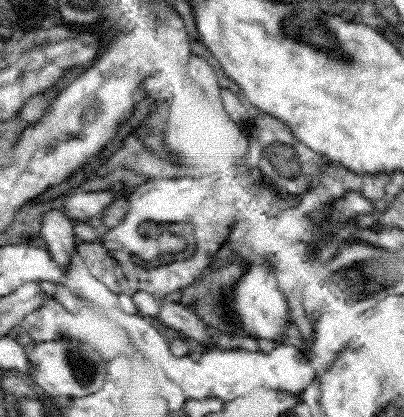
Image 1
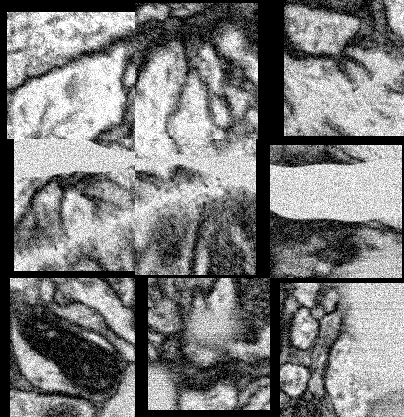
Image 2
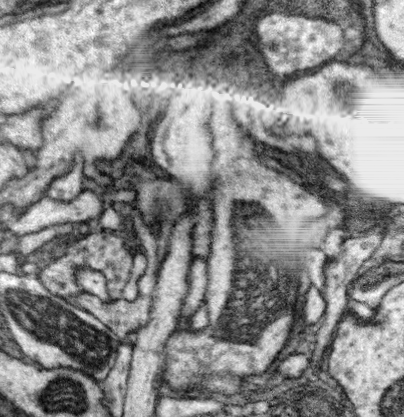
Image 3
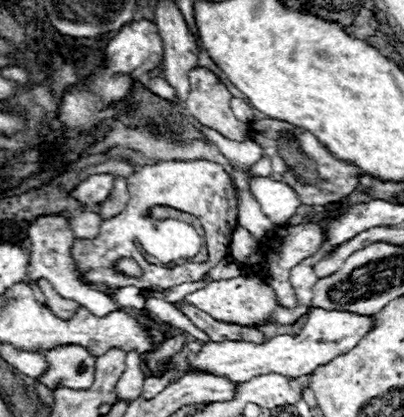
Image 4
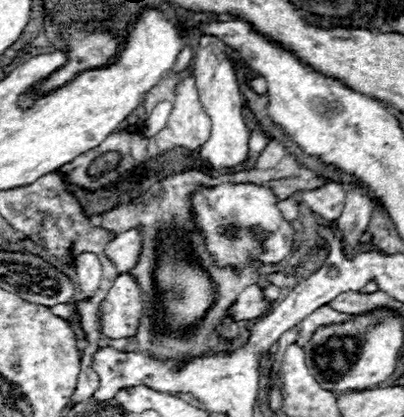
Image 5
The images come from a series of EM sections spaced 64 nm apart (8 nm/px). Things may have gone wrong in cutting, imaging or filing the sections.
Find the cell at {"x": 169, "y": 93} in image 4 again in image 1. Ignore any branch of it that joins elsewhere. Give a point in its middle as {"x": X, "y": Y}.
{"x": 153, "y": 84}

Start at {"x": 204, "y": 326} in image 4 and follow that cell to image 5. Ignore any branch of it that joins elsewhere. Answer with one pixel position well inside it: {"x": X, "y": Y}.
{"x": 249, "y": 305}

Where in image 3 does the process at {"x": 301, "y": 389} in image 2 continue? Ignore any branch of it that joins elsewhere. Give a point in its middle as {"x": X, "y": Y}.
{"x": 294, "y": 366}

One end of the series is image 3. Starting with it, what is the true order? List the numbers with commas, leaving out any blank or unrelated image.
3, 2, 5, 1, 4

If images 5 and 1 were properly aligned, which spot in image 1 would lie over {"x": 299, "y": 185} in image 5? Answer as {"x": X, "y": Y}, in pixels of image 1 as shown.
{"x": 109, "y": 191}

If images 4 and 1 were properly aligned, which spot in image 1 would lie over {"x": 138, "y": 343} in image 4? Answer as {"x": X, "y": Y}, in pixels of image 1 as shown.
{"x": 141, "y": 357}

